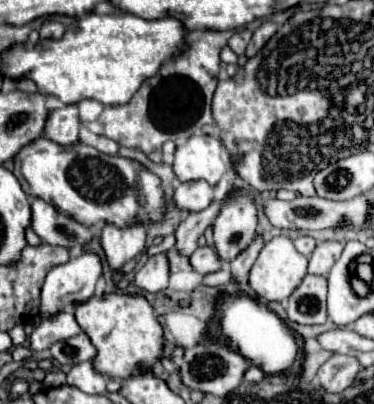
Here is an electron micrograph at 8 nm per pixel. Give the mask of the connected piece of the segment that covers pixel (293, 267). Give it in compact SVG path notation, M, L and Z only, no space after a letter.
M276 236L264 244L258 260L254 262L250 270L250 288L264 302L282 302L292 294L292 290L296 290L296 286L300 286L306 266L308 258L294 248L294 242L288 236Z

